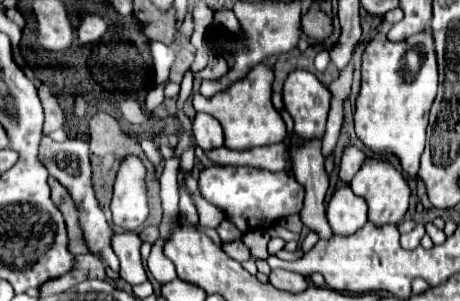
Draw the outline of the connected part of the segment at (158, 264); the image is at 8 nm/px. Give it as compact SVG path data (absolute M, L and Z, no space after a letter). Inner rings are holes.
M161 239L157 243L153 243L153 251L151 251L149 259L147 259L147 267L149 267L151 275L161 285L165 285L165 283L169 283L169 281L173 281L177 277L175 269L173 269L173 263L163 255L163 243L161 243Z

